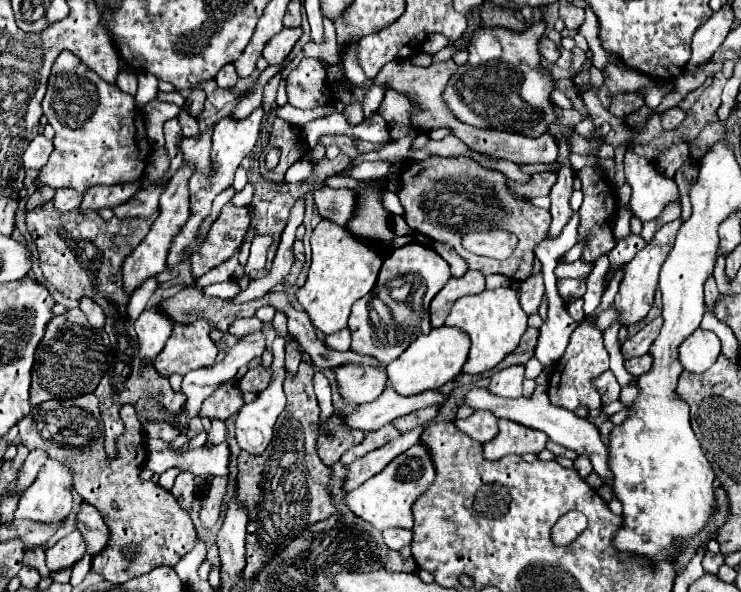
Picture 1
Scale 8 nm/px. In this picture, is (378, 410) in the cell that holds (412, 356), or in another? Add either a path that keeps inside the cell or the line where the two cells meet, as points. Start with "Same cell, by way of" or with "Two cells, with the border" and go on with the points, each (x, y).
Two cells, with the border (388, 384), (402, 396), (415, 396), (416, 394), (438, 389)

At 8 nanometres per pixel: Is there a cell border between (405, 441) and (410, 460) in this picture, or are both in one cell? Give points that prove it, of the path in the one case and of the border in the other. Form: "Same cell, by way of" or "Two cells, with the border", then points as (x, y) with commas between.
Two cells, with the border (347, 493), (353, 492), (358, 486), (366, 482), (368, 478), (381, 472), (396, 456), (403, 454), (406, 450), (419, 443)

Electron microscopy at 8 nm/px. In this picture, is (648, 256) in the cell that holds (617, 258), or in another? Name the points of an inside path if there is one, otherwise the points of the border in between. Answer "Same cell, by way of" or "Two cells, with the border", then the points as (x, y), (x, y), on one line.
Two cells, with the border (623, 269), (647, 243)

